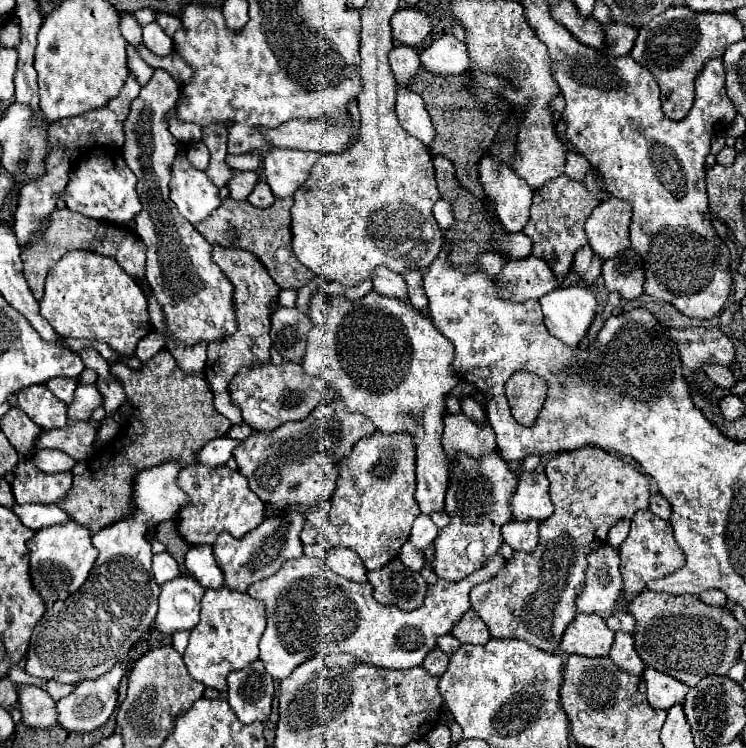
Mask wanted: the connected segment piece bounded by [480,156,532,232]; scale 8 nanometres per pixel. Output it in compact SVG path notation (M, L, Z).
M492 156L480 160L480 178L486 196L490 196L496 204L496 212L504 230L520 232L530 218L530 186L522 178L518 178L514 170L504 170L504 174L496 174L496 162L492 162Z

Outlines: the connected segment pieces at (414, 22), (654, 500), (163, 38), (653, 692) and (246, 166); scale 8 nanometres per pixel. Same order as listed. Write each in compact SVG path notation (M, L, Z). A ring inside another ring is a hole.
M416 8L398 10L392 16L394 38L406 46L420 46L430 34L430 30L432 30L430 18Z
M658 492L658 494L652 494L650 496L650 508L648 508L652 514L656 514L656 516L660 516L662 520L670 520L670 504L668 504L668 500Z
M156 22L144 26L144 44L156 56L168 56L174 50L172 40L160 30L160 26Z
M646 668L644 672L644 680L646 680L646 694L648 694L648 702L656 708L664 708L668 710L670 706L674 706L676 702L682 702L684 696L688 694L688 686L664 672Z
M242 154L242 156L232 156L230 166L234 170L252 170L256 172L260 166L260 158L256 154Z

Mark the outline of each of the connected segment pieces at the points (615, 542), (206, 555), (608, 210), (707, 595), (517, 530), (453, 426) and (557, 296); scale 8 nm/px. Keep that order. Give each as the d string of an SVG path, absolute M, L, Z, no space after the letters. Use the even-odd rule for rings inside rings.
M618 522L616 526L612 526L612 530L608 532L608 544L618 548L626 540L628 530L630 530L630 522Z
M192 546L186 554L186 568L204 588L224 586L224 574L212 556L212 546Z
M608 198L586 220L588 244L604 260L616 256L630 246L628 226L632 218L632 206L628 202Z
M706 590L700 594L700 600L710 606L726 606L726 594L722 590Z
M508 522L502 526L502 538L512 550L532 552L538 544L538 522Z
M462 412L446 414L442 448L448 462L456 460L456 454L468 454L472 458L482 458L486 452L496 452L496 436L488 422L476 424Z
M588 286L556 288L538 302L544 312L544 324L552 336L568 346L584 342L596 310L596 298Z

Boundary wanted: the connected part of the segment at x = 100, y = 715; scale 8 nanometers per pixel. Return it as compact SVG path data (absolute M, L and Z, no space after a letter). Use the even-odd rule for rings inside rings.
M124 662L116 664L108 674L104 674L96 680L84 680L84 682L76 684L72 694L68 694L56 702L58 704L56 706L58 708L58 722L66 730L76 730L76 732L88 732L88 730L96 730L96 728L104 726L106 720L110 718L114 706L116 706L120 674L124 674Z

